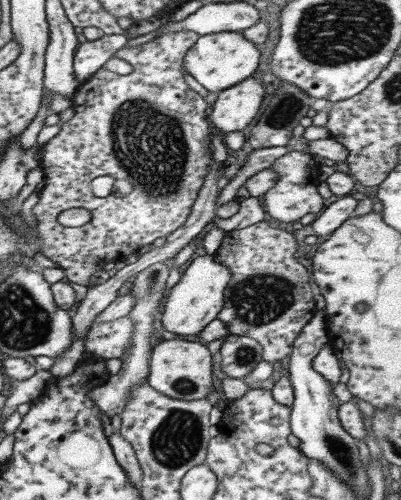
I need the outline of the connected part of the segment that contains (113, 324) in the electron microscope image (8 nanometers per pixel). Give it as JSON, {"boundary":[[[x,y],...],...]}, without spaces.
{"boundary":[[[125,315],[113,321],[93,323],[85,346],[88,354],[101,356],[105,360],[121,358],[135,332],[135,321]]]}

